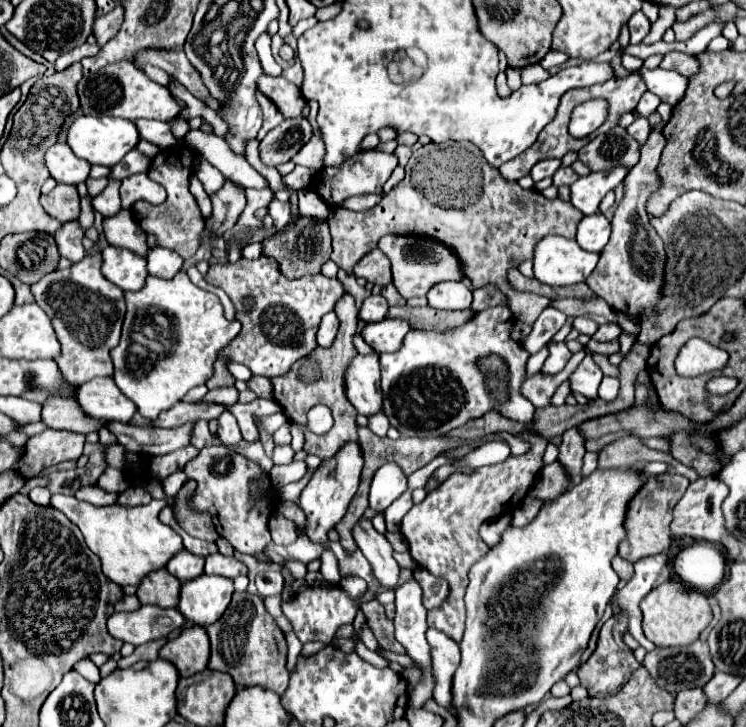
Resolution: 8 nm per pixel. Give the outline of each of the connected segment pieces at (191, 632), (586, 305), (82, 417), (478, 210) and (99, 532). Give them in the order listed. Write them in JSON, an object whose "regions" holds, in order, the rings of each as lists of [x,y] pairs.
{"regions":[[[[185,628],[173,640],[169,640],[161,650],[159,658],[173,662],[181,676],[193,676],[193,672],[201,672],[207,668],[211,656],[209,636],[205,628]]],[[[573,298],[555,300],[553,308],[565,312],[569,318],[587,316],[587,314],[601,314],[609,322],[615,322],[615,316],[611,314],[611,306],[607,306],[605,300],[599,300],[599,298],[595,298],[595,300],[573,300]]],[[[53,398],[53,400],[49,400],[49,404],[43,406],[41,422],[51,430],[67,428],[67,430],[75,430],[75,432],[87,434],[91,430],[99,430],[105,420],[95,420],[93,422],[93,417],[79,410],[71,400]]],[[[429,142],[427,146],[421,146],[419,150],[413,152],[405,166],[405,178],[389,192],[383,196],[383,200],[365,212],[353,212],[353,210],[333,210],[329,214],[329,230],[333,238],[333,254],[331,260],[343,268],[345,272],[351,272],[353,266],[367,254],[371,252],[379,238],[385,234],[417,234],[417,236],[433,236],[441,240],[443,244],[449,244],[461,260],[465,260],[465,274],[473,282],[475,288],[483,288],[487,284],[495,284],[503,296],[507,298],[507,306],[513,312],[515,320],[521,320],[529,326],[535,324],[539,314],[551,306],[549,298],[523,298],[523,294],[517,294],[515,290],[509,288],[507,282],[507,270],[513,266],[519,266],[523,260],[533,260],[533,250],[539,240],[543,240],[549,234],[555,236],[565,236],[565,238],[575,238],[577,226],[581,222],[583,214],[573,208],[571,202],[563,200],[547,200],[541,192],[535,188],[523,190],[517,182],[509,182],[501,176],[497,168],[493,168],[485,156],[481,154],[479,148],[475,148],[469,142],[445,142],[445,144],[433,144]]],[[[53,494],[51,506],[61,510],[73,524],[77,524],[85,536],[87,546],[99,556],[103,574],[113,580],[115,584],[133,584],[139,586],[143,576],[149,572],[155,572],[159,568],[165,568],[167,562],[183,550],[183,540],[179,534],[175,534],[169,526],[161,524],[157,518],[157,512],[167,506],[167,500],[151,500],[143,506],[93,506],[89,502],[81,502],[75,496],[65,494]]]]}

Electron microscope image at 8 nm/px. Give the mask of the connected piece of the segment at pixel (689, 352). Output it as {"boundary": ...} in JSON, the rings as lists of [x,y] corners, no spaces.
{"boundary":[[[703,338],[687,340],[675,360],[675,370],[679,376],[699,376],[705,372],[723,370],[729,362],[729,352],[709,344]]]}

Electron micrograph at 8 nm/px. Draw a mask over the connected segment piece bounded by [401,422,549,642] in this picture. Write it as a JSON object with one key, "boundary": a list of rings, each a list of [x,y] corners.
{"boundary":[[[531,422],[529,428],[521,430],[515,436],[529,444],[529,452],[521,456],[509,454],[505,462],[475,468],[471,474],[463,472],[451,474],[445,482],[441,482],[435,490],[431,490],[421,504],[413,506],[401,522],[401,532],[407,538],[413,560],[421,568],[449,582],[451,588],[449,598],[441,608],[431,610],[427,614],[427,624],[431,628],[441,630],[455,642],[461,642],[463,636],[463,624],[465,624],[463,596],[467,588],[467,572],[489,550],[489,546],[479,536],[479,526],[485,520],[493,520],[497,516],[505,516],[517,510],[517,506],[523,502],[523,498],[527,496],[527,492],[531,490],[543,468],[543,454],[549,440],[537,430],[533,430]]]}

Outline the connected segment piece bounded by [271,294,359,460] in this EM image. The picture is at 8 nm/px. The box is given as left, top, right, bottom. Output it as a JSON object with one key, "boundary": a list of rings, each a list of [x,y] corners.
{"boundary":[[[345,294],[335,308],[341,326],[339,326],[339,334],[337,340],[331,348],[317,348],[317,352],[311,352],[305,360],[299,360],[297,364],[293,364],[293,368],[281,376],[281,378],[271,378],[273,388],[275,388],[275,400],[279,404],[285,406],[287,416],[297,422],[297,424],[307,424],[307,412],[315,406],[315,404],[325,404],[331,408],[335,424],[333,428],[323,434],[317,436],[313,432],[305,432],[305,450],[309,454],[317,454],[321,460],[333,456],[337,452],[337,448],[341,448],[341,442],[345,440],[355,440],[357,438],[357,410],[353,408],[353,404],[347,398],[347,388],[345,388],[345,370],[349,368],[351,360],[357,356],[357,350],[353,346],[353,336],[357,332],[357,308],[353,302],[353,296]]]}

